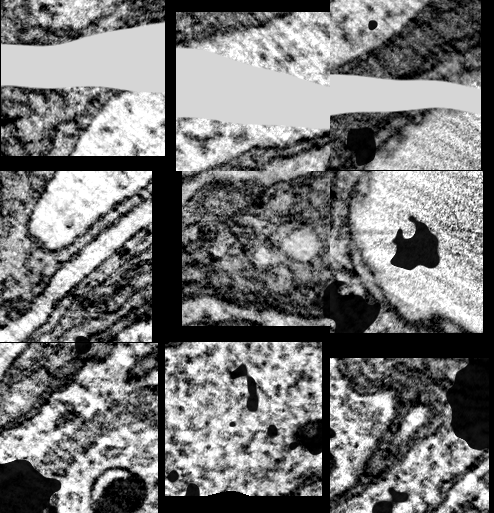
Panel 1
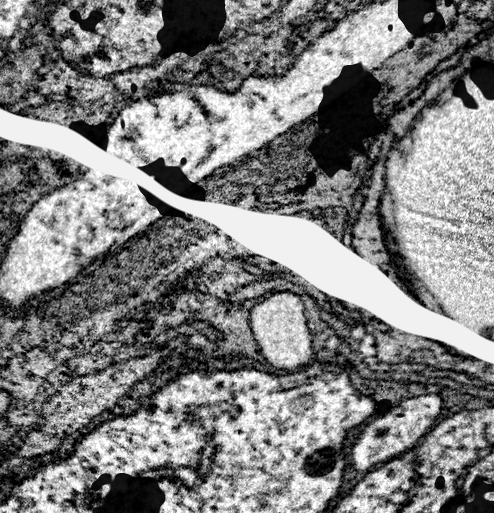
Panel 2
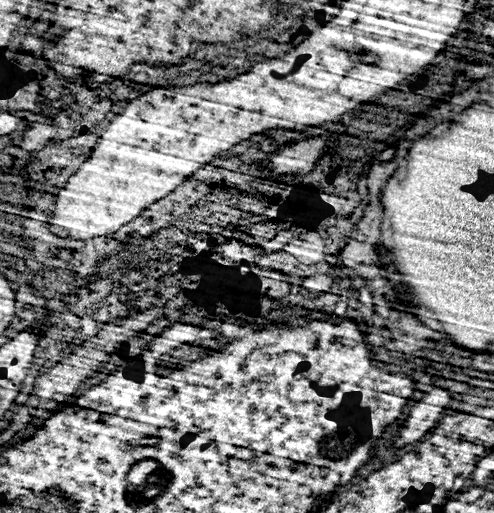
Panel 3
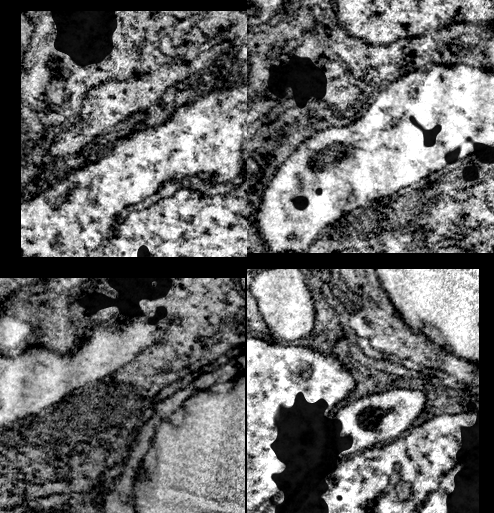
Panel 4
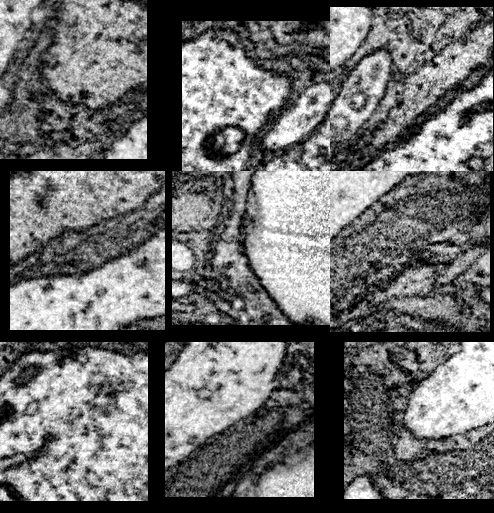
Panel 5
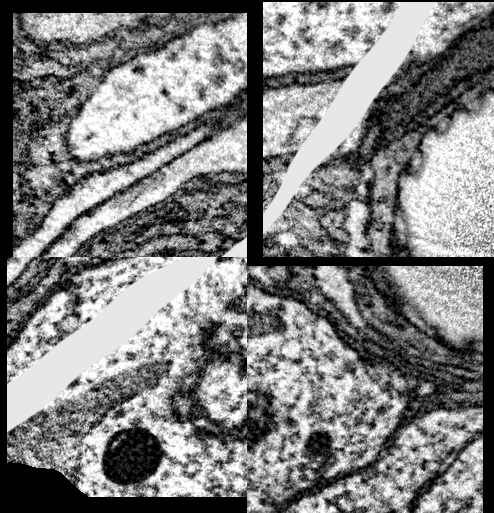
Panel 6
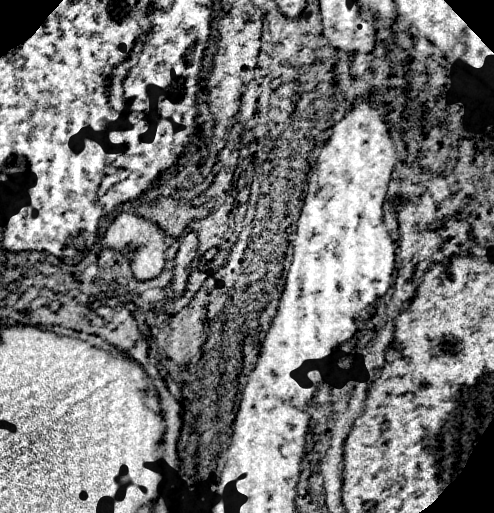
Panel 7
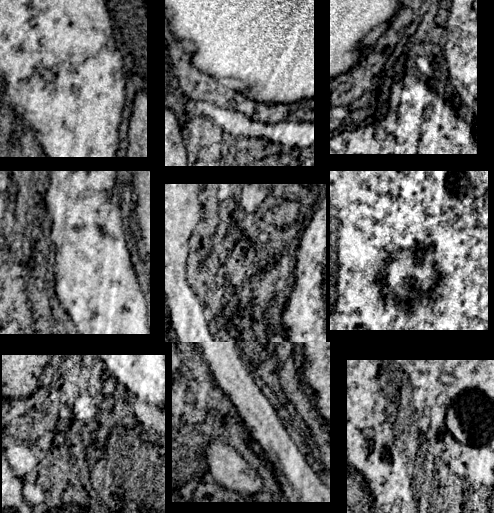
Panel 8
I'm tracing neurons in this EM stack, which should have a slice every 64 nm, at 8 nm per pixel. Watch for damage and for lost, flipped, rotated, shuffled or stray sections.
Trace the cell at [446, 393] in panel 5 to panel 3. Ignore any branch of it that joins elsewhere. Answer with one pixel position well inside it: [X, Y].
[396, 21]

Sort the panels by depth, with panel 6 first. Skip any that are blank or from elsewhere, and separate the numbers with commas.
6, 8, 1, 3, 5, 7, 2, 4

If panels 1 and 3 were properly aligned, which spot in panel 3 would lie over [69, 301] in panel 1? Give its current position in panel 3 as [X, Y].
[105, 284]

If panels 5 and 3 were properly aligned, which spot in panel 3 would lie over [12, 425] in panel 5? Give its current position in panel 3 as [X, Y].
[156, 408]

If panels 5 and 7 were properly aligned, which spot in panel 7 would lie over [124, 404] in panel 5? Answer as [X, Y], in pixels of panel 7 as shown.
[91, 173]

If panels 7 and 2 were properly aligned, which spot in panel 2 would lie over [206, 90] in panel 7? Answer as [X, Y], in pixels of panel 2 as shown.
[127, 388]

